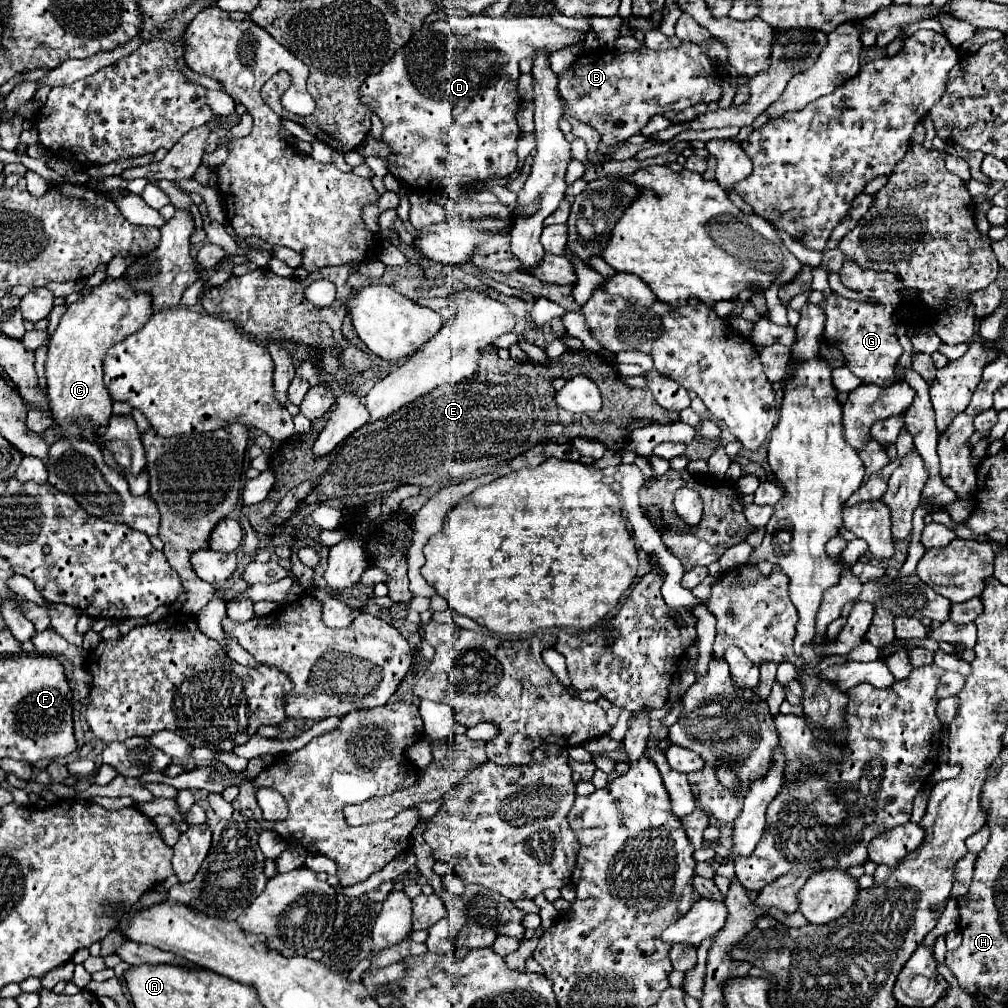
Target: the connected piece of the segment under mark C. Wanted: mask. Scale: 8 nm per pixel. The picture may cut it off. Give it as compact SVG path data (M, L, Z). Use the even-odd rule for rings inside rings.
M107 278L95 286L87 296L69 304L63 314L55 334L49 342L49 358L45 364L49 408L55 426L65 438L81 438L79 422L89 416L93 426L99 428L111 418L111 396L103 382L103 358L107 350L125 340L125 336L135 334L151 318L151 300L143 292L131 292L121 278Z

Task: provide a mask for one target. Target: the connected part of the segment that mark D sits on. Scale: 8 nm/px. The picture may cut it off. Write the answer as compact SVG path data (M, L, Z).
M467 16L465 20L471 20L471 26L463 26L461 30L453 30L449 26L447 20L437 20L433 24L425 24L419 32L415 32L415 36L381 68L379 74L373 74L369 76L361 90L359 90L359 98L363 104L367 104L371 108L371 112L375 112L381 122L383 122L383 142L387 142L391 146L391 156L387 158L387 166L389 166L389 172L403 180L405 184L409 184L409 188L413 190L419 190L419 192L441 192L445 190L445 186L451 186L451 184L469 184L473 180L493 180L493 178L509 178L515 168L517 168L517 140L519 140L519 126L517 126L517 120L515 120L515 112L521 104L519 100L519 94L517 94L517 78L519 78L519 60L521 58L531 58L535 56L537 52L555 52L555 50L561 50L577 40L581 40L581 32L579 30L567 30L567 28L561 28L557 24L551 24L551 22L545 22L545 18L489 18L489 16Z

